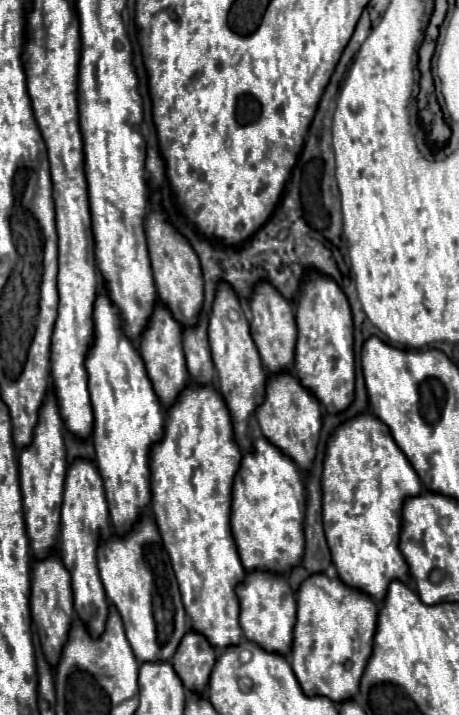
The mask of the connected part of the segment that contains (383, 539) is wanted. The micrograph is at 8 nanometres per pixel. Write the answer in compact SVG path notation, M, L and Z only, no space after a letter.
M371 414L357 416L345 422L341 428L337 428L337 432L331 436L327 444L321 482L323 482L323 526L339 578L347 586L371 596L377 602L385 600L387 588L393 580L411 584L409 564L399 550L399 534L403 524L403 504L407 498L419 496L423 492L423 484L419 482L419 476L405 458L405 454L395 444L389 428L383 422L375 420L375 416Z

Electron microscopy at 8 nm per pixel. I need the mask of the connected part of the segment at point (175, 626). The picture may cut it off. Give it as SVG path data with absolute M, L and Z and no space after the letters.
M151 514L141 518L129 534L113 534L107 542L101 542L97 558L107 598L123 620L135 658L139 662L169 662L189 630L189 620L183 610L171 560Z

